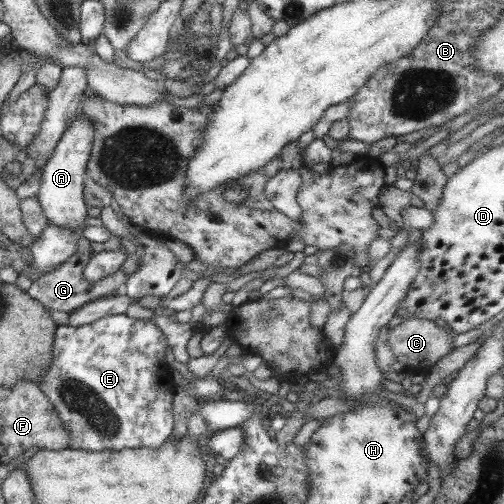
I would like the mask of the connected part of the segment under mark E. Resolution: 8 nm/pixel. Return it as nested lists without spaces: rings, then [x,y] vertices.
[[[126,314],[99,318],[90,324],[71,327],[56,325],[51,346],[51,362],[38,380],[41,390],[69,432],[68,448],[90,452],[122,449],[158,450],[173,430],[171,401],[175,391],[171,369],[165,367],[163,353],[169,347],[161,330],[149,319],[133,320]]]

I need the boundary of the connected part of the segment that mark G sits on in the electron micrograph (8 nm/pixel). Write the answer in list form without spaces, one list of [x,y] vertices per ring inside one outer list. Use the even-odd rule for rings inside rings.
[[[73,253],[53,271],[47,271],[38,279],[34,278],[27,293],[47,311],[61,311],[70,314],[87,302],[93,302],[99,297],[115,296],[115,292],[120,293],[122,291],[128,275],[121,270],[117,270],[113,274],[97,280],[97,282],[83,280],[83,269],[87,266],[88,260],[87,254]]]

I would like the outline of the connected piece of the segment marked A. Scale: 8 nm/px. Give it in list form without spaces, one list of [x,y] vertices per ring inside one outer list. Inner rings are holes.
[[[77,114],[69,120],[69,126],[65,126],[59,142],[53,146],[50,157],[41,165],[41,178],[36,199],[41,206],[43,216],[47,218],[47,224],[77,227],[81,226],[85,216],[88,216],[82,190],[93,135],[93,126],[89,120]]]

